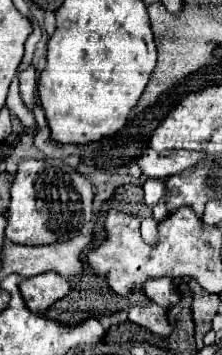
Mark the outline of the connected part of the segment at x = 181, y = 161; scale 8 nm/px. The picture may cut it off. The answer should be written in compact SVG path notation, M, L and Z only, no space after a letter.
M146 149L138 163L142 167L142 173L146 177L152 179L166 179L170 175L182 173L186 169L190 169L194 163L198 163L198 159L204 159L206 153L204 151L154 151L154 149Z

